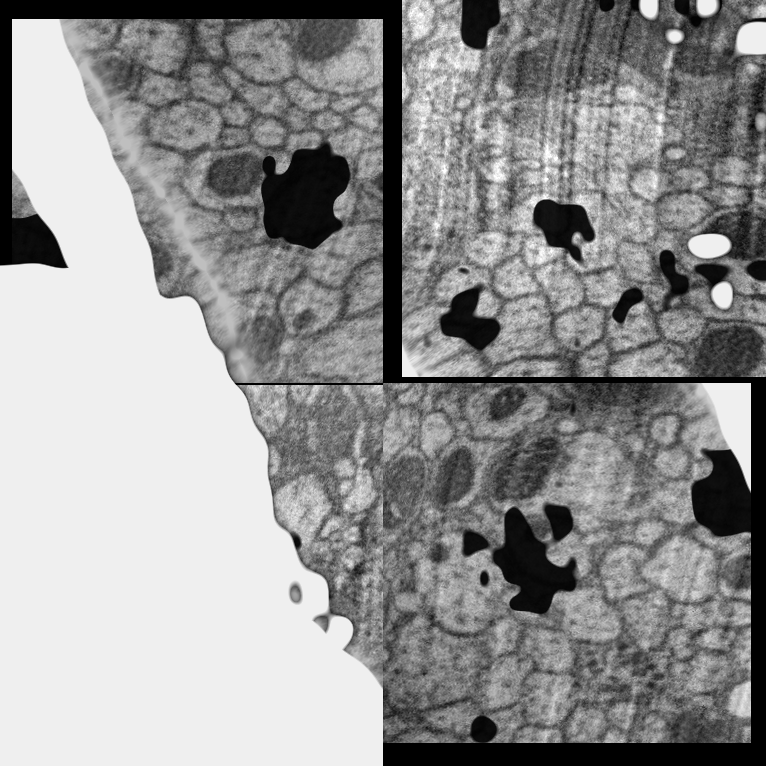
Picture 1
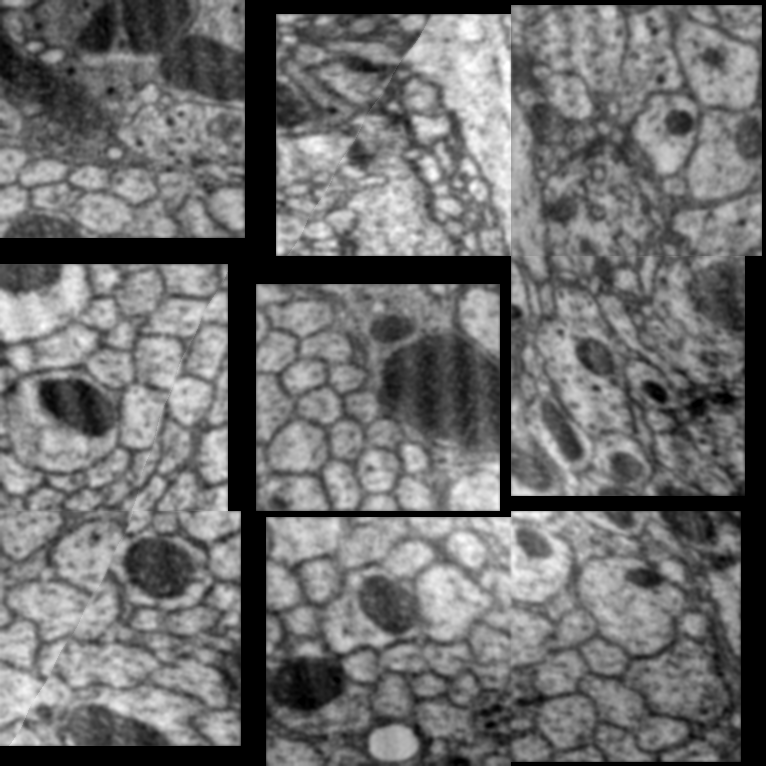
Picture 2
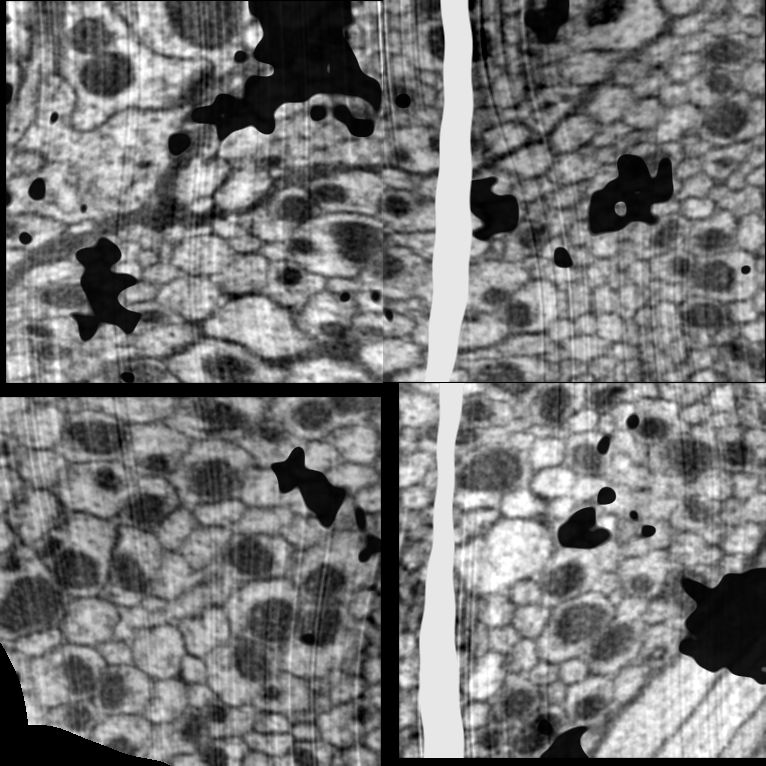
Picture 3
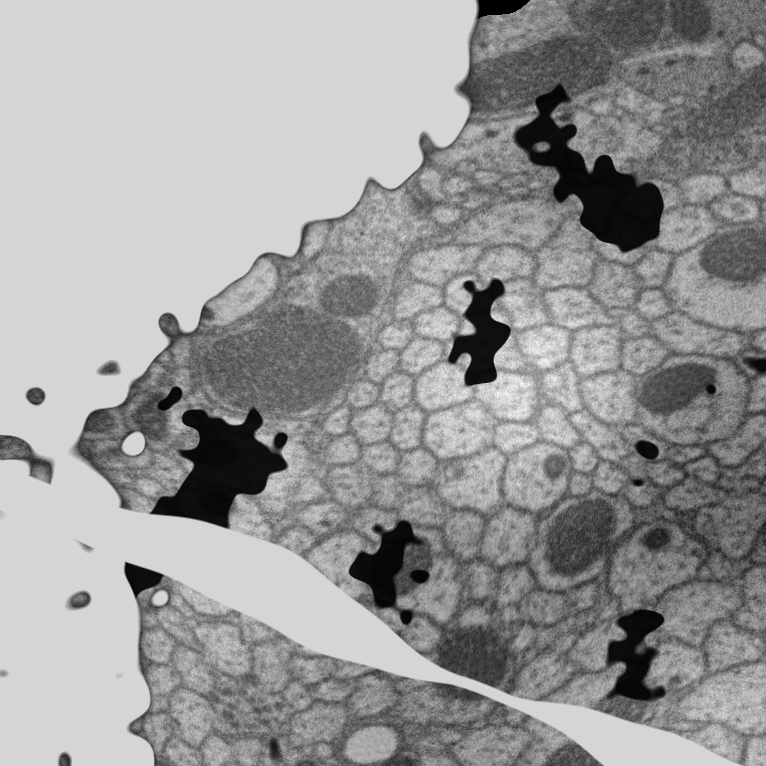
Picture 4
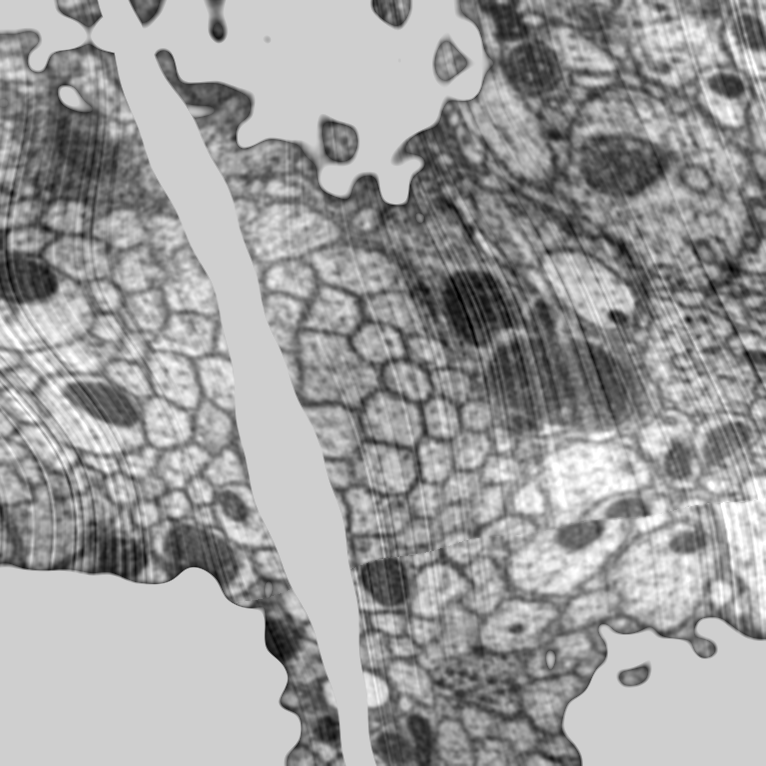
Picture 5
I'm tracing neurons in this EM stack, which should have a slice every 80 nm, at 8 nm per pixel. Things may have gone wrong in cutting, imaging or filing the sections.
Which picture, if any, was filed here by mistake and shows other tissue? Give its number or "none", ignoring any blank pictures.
3

